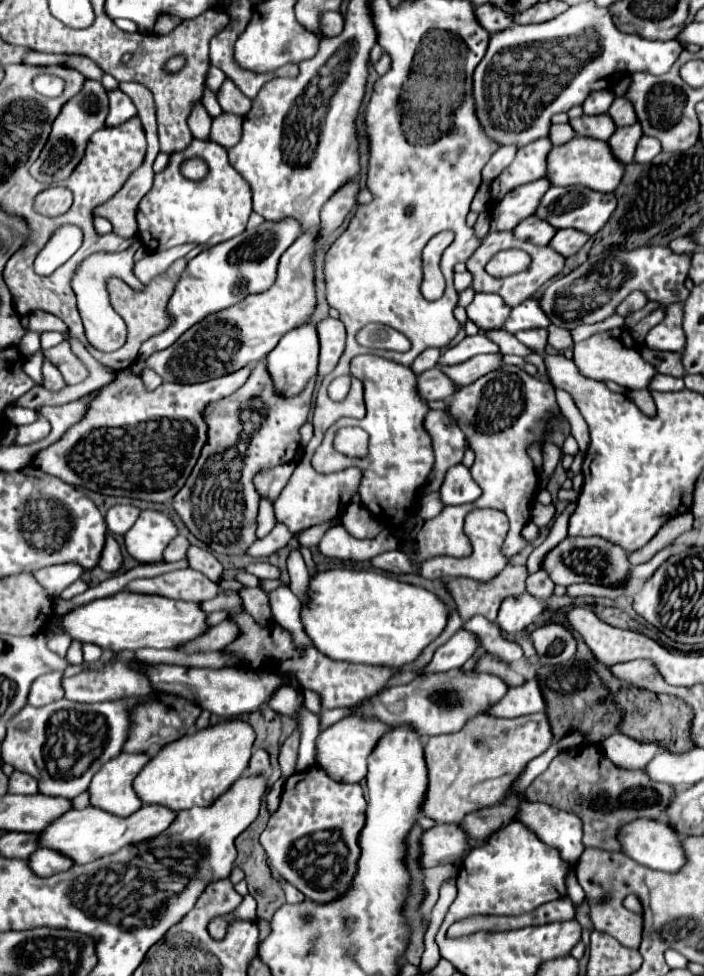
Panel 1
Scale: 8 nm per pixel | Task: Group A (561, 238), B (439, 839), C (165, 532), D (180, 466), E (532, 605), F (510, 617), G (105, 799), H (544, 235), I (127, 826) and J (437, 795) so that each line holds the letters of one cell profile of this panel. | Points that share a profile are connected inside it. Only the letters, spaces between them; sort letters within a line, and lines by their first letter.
A
B
C
D
E F
G
H
I
J

